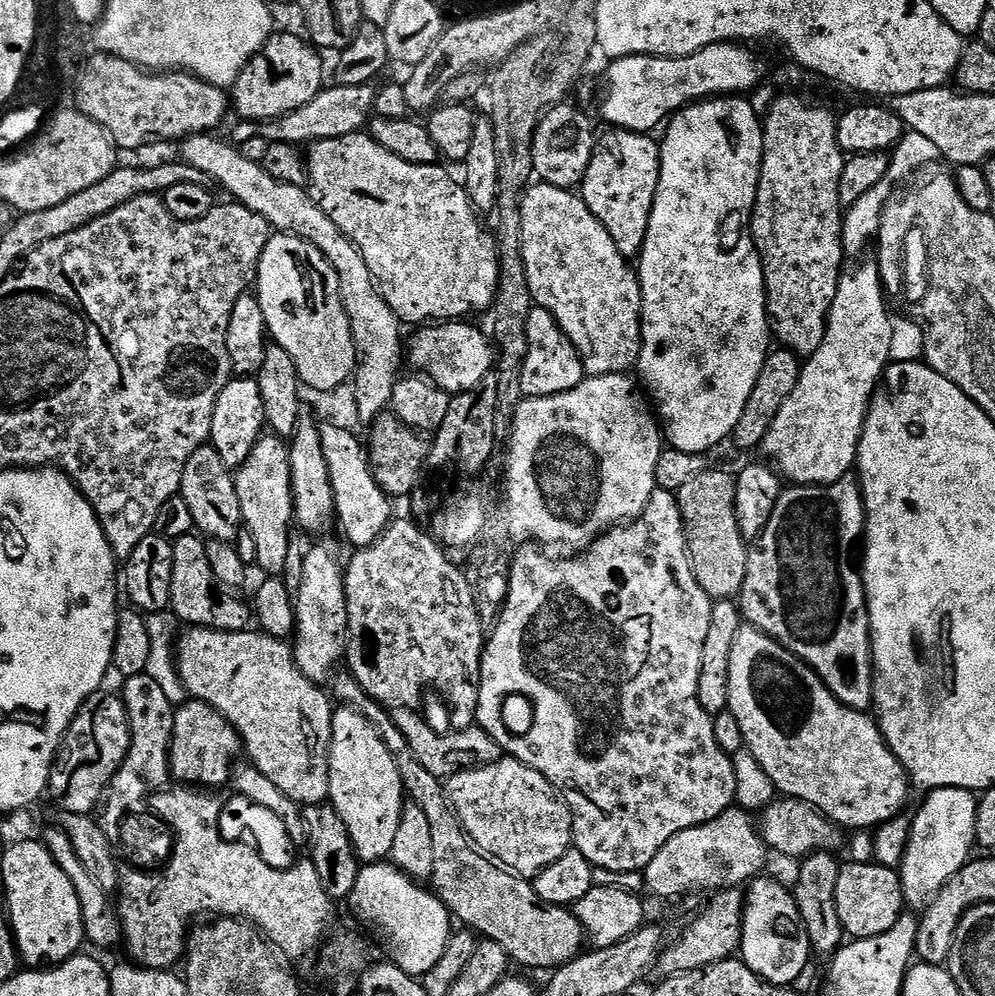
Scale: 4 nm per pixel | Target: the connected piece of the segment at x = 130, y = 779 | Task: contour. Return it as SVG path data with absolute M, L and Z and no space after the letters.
M146 672L127 677L123 681L122 699L128 711L128 721L132 727L130 750L122 762L122 766L114 774L108 784L104 799L96 804L95 815L102 818L105 825L118 822L121 815L129 810L140 810L151 801L158 792L169 787L168 780L173 779L170 766L170 746L174 734L174 718L176 708L165 697L165 692L147 676Z

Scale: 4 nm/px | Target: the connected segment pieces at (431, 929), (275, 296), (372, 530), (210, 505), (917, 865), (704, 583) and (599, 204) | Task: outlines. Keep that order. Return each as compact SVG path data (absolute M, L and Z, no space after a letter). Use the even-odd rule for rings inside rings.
M391 862L363 865L346 904L350 906L351 914L382 946L389 963L408 976L423 978L442 959L438 940L436 944L438 901L435 891L398 870Z
M283 234L269 236L268 245L260 259L260 268L256 271L254 292L262 306L269 337L278 346L282 346L282 350L286 350L290 358L294 358L294 366L305 389L330 391L353 379L356 347L350 334L348 315L340 297L338 274L313 244L297 236Z
M323 423L320 427L322 452L330 470L331 489L334 490L337 523L355 549L369 548L379 540L381 533L391 524L391 499L382 491L375 471L369 462L367 445L358 440L358 434L344 428Z
M210 446L199 448L194 450L194 454L190 454L190 462L186 462L186 470L182 470L182 482L178 494L184 499L186 506L190 506L190 518L195 531L203 534L208 540L235 541L240 530L245 527L242 506L238 502L238 490L233 469L228 468L226 462L222 462L222 458L218 458L218 450L214 450Z
M934 788L924 805L911 817L912 829L899 866L904 903L909 909L923 910L928 903L973 859L978 822L978 796L968 788Z
M716 466L707 472L690 478L686 486L676 493L676 501L684 523L684 537L688 543L688 557L698 578L698 586L706 590L709 598L718 600L736 600L746 582L749 545L738 530L736 513L736 477L730 471L719 472Z
M609 127L596 137L596 149L584 175L582 195L586 206L606 226L614 246L629 258L639 257L646 242L650 214L660 181L660 145L651 135Z

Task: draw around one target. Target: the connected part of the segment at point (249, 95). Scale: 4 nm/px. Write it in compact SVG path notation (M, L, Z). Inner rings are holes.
M273 31L266 43L261 46L260 52L254 54L254 58L250 58L250 62L238 74L235 84L230 89L230 104L240 118L248 122L278 119L298 110L299 107L306 106L325 87L321 53L303 35L300 36L295 36L292 32Z

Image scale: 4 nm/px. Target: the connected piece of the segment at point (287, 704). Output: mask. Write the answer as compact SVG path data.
M189 627L187 631L188 633L185 634L184 632L179 637L178 647L175 649L176 668L180 673L181 682L185 686L187 695L191 699L206 702L211 708L221 712L230 721L240 736L243 751L246 753L246 756L248 752L249 758L252 759L249 760L251 767L257 768L262 774L266 774L266 778L270 778L270 782L274 782L274 786L278 786L278 790L282 790L282 794L286 794L286 798L290 798L295 804L301 806L325 803L328 800L328 743L332 740L334 704L330 699L329 693L323 687L313 683L312 680L302 674L302 670L298 670L293 645L273 636L266 636L259 630L219 632L209 628Z

